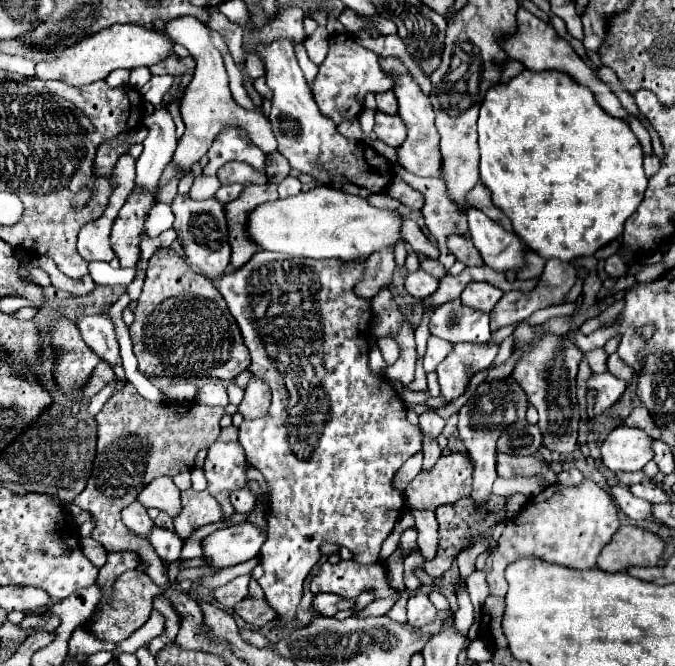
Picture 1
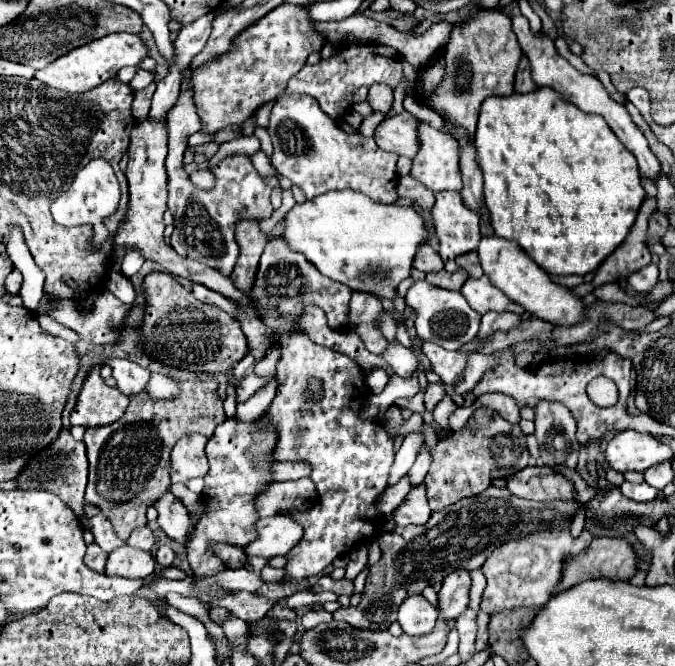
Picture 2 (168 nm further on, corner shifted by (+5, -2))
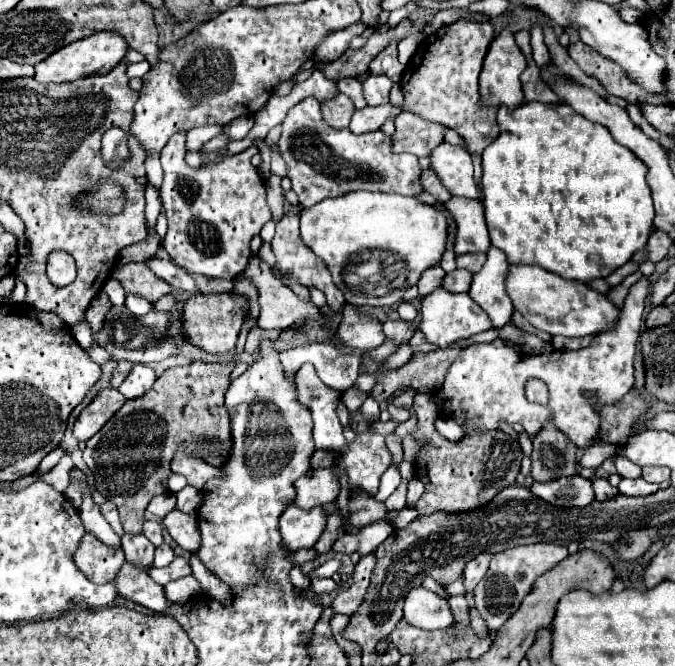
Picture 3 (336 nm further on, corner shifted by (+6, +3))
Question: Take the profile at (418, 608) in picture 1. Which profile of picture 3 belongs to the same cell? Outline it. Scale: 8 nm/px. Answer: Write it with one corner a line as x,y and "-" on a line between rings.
419,586
409,590
405,598
405,620
421,630
449,628
453,624
453,612
447,598
437,596
435,592

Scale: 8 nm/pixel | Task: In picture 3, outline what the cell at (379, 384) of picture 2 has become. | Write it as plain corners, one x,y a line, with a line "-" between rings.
367,398
365,400
365,404
361,406
361,412
365,414
365,418
369,420
369,422
373,422
373,420
379,420
379,404
373,400
373,398

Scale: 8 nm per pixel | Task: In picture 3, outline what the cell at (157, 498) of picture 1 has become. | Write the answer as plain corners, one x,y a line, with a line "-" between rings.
177,508
163,518
165,528
169,530
171,538
187,552
197,552
201,546
201,534
197,526
197,518
179,512

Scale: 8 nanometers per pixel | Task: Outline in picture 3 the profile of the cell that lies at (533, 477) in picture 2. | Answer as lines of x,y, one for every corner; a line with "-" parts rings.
571,476
571,478
561,478
555,482
539,484
535,482
531,492
539,496
541,500
553,504
553,506
563,506
563,508
581,508
589,506
595,500
591,480
583,476

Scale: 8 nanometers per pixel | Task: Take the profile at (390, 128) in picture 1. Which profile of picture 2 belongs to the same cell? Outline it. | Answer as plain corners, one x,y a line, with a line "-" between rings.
408,111
394,117
386,117
376,127
376,145
384,151
392,151
396,155
412,159
412,155
416,155
416,123
418,119

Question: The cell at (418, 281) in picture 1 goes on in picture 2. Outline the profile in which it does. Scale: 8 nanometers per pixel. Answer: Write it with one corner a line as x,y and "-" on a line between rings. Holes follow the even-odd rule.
416,281
406,293
406,303
418,311
418,319
414,327
420,339
440,343
442,347
448,347
448,349
460,349
464,343
476,337
476,331
480,325
480,313
470,309
470,305
460,295
460,291
448,291
448,289
434,287
428,281
-
444,327
446,327
446,335
444,335

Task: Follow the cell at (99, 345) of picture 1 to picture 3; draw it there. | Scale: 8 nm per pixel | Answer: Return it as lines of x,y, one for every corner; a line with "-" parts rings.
135,364
131,374
127,376
127,380
119,386
119,392
125,396
125,398
139,398
143,396
147,390
151,390
153,382
157,380
155,372
145,366
145,364

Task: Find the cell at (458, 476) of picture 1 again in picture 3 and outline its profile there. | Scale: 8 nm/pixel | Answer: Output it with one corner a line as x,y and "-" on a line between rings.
431,393
415,394
413,410
417,416
417,430
413,438
421,442
415,458
415,478
425,484
425,494
417,502
417,512
429,516
433,512
459,514
473,512
489,504
503,488
511,486
519,474
523,452
515,436
505,432
495,434
471,434
465,426
465,438
461,442
449,442
435,430
438,407

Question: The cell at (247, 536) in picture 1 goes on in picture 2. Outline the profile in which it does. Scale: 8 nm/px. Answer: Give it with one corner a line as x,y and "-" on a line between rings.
276,515
258,519
254,525
256,539
242,547
246,557
274,557
286,555
294,543
300,541
300,525
290,515

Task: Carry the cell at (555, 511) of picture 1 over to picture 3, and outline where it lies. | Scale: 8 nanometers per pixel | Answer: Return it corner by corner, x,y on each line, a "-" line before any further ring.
531,544
531,546
517,546
517,548
509,548
503,550
499,554
493,556
489,572
483,576
483,580
475,586
473,594
475,594
475,608
481,614
481,618
485,620
489,630
499,630
509,618
511,614
519,608
521,600
531,592
533,582
545,574
547,570
551,570
553,566
557,566
561,560
565,560
567,548
565,546
557,546
557,544

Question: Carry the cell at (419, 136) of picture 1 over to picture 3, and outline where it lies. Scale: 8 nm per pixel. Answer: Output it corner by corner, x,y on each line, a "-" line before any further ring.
443,142
431,152
431,168
453,196
475,200
483,198
479,186
473,180
473,164
467,150

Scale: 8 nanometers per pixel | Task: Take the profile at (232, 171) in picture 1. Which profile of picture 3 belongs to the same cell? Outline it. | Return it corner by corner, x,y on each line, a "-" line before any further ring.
185,132
169,138
161,150
165,178
159,192
169,220
163,248
177,266
193,274
225,280
231,280
245,270
251,256
249,244
253,236
271,220
263,178
251,164
251,156
257,152
257,146
253,146
219,164
191,168
185,162

